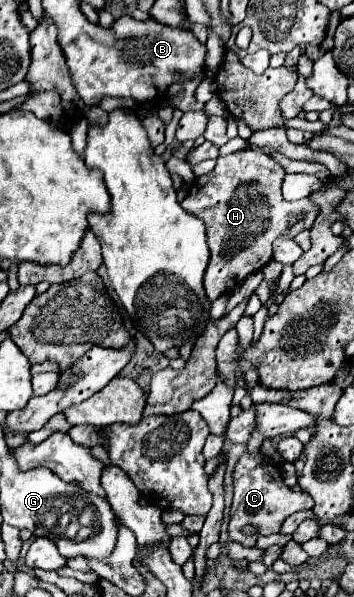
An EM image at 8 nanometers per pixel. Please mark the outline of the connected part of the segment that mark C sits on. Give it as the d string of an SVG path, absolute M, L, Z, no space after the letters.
M260 447L254 451L244 451L244 455L238 459L234 469L234 501L232 501L230 525L228 525L228 533L234 541L242 543L244 547L254 547L256 535L250 535L250 537L244 535L240 531L244 525L248 523L256 525L260 535L280 533L280 527L288 515L302 509L312 509L312 507L314 507L314 499L304 491L292 491L290 487L286 487L280 469L262 459Z

